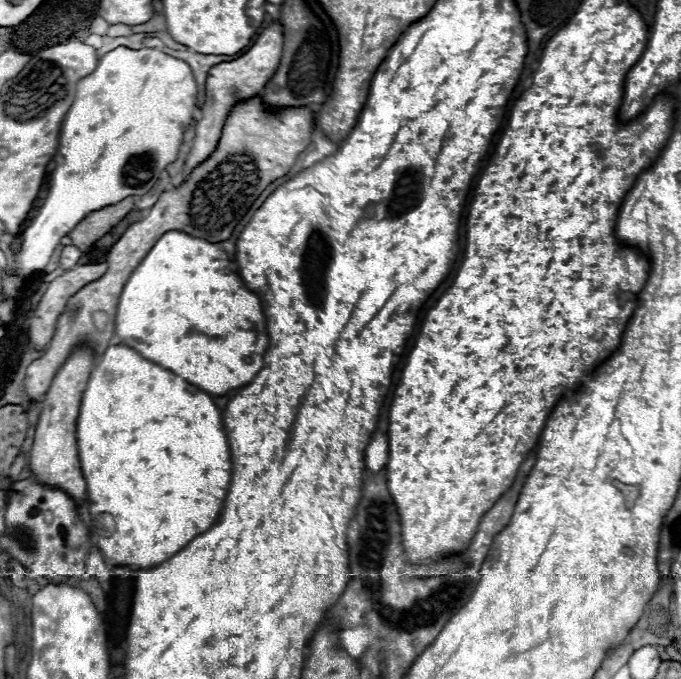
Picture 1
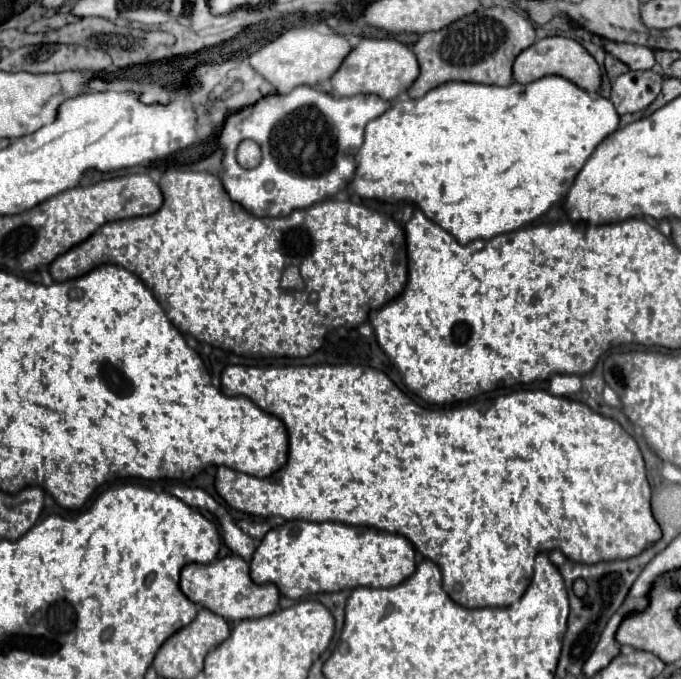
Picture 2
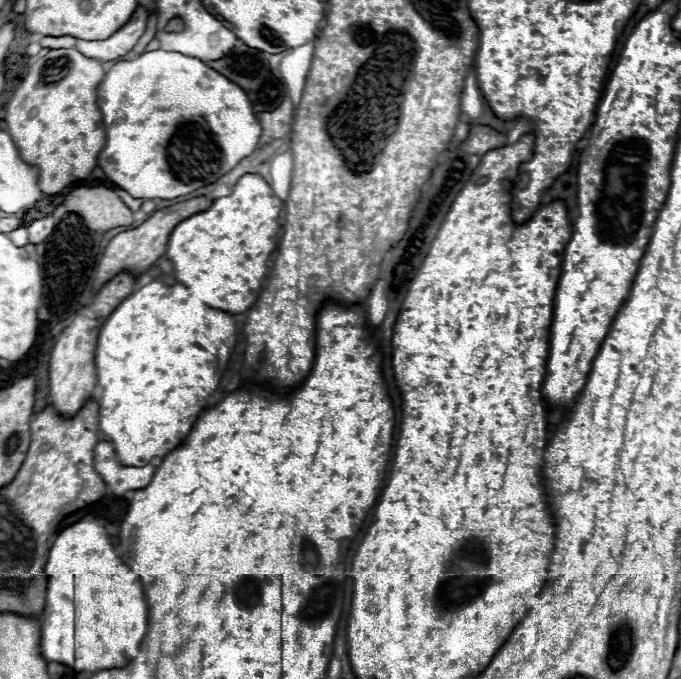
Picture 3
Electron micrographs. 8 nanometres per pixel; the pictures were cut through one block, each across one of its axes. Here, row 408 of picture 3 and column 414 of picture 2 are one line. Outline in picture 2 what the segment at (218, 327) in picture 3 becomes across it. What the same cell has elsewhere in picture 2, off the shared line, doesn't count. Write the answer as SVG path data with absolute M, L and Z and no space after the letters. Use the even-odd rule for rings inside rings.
M544 76L530 84L512 82L504 88L446 82L422 98L392 104L390 110L366 126L364 144L356 152L356 176L348 186L360 198L410 200L460 244L478 238L488 240L530 224L560 202L596 146L618 126L620 116L608 98L598 94L594 98L562 76Z

